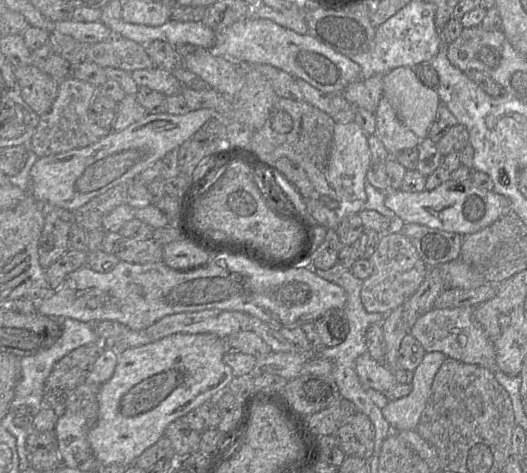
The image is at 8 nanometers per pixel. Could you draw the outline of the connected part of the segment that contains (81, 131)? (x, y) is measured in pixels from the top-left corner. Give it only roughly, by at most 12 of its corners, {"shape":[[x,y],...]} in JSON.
{"shape":[[71,76],[39,116],[38,157],[83,148],[112,130],[89,116],[97,92]]}

